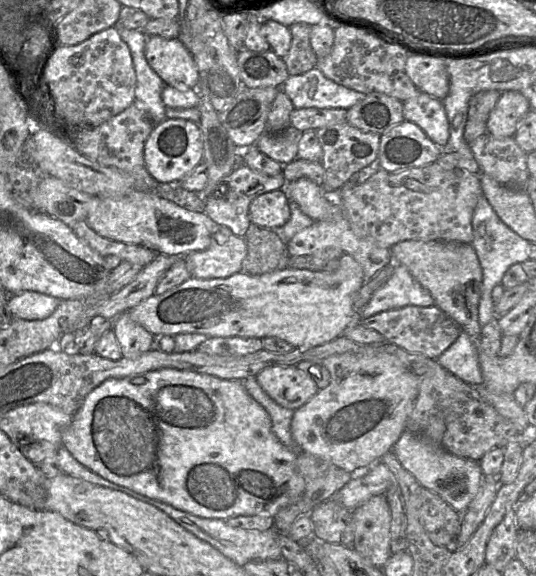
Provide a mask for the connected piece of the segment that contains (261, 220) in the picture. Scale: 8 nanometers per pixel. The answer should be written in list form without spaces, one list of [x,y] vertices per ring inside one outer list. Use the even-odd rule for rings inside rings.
[[[285,188],[263,193],[250,203],[250,222],[262,228],[279,230],[290,218],[289,204]]]

